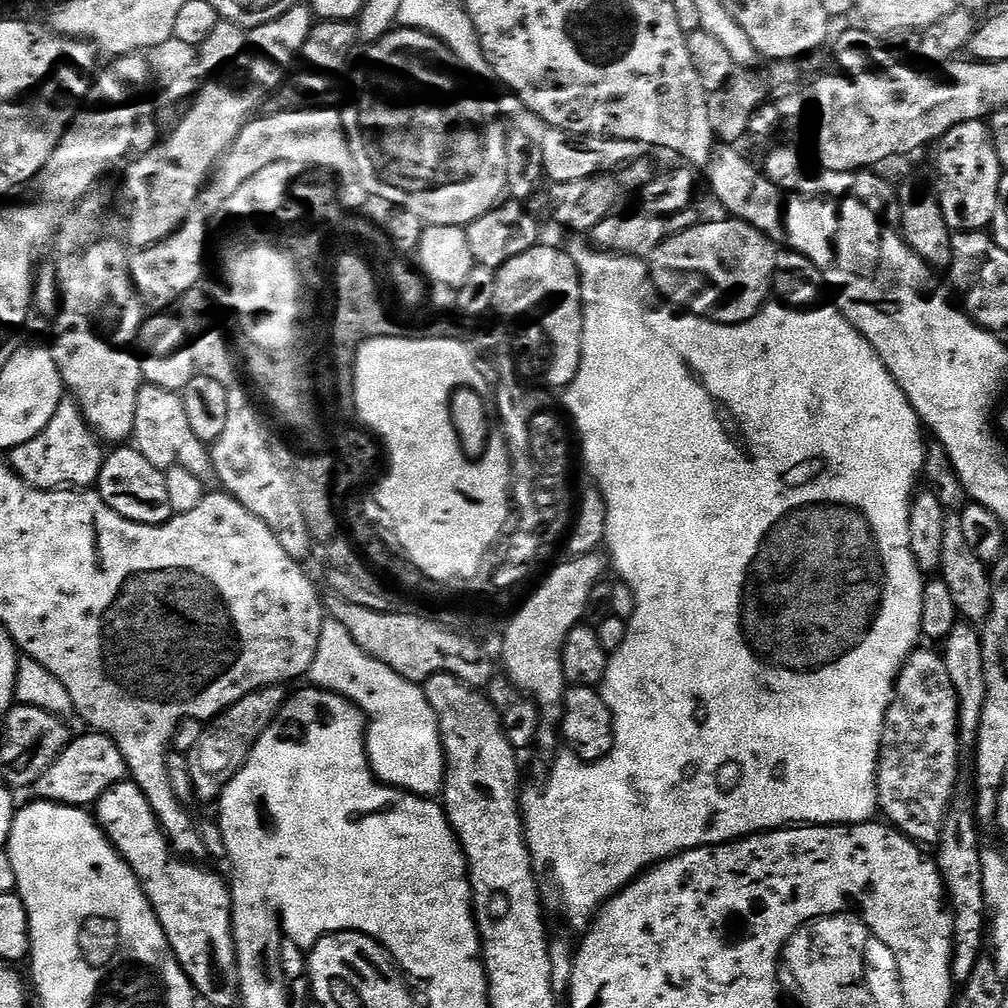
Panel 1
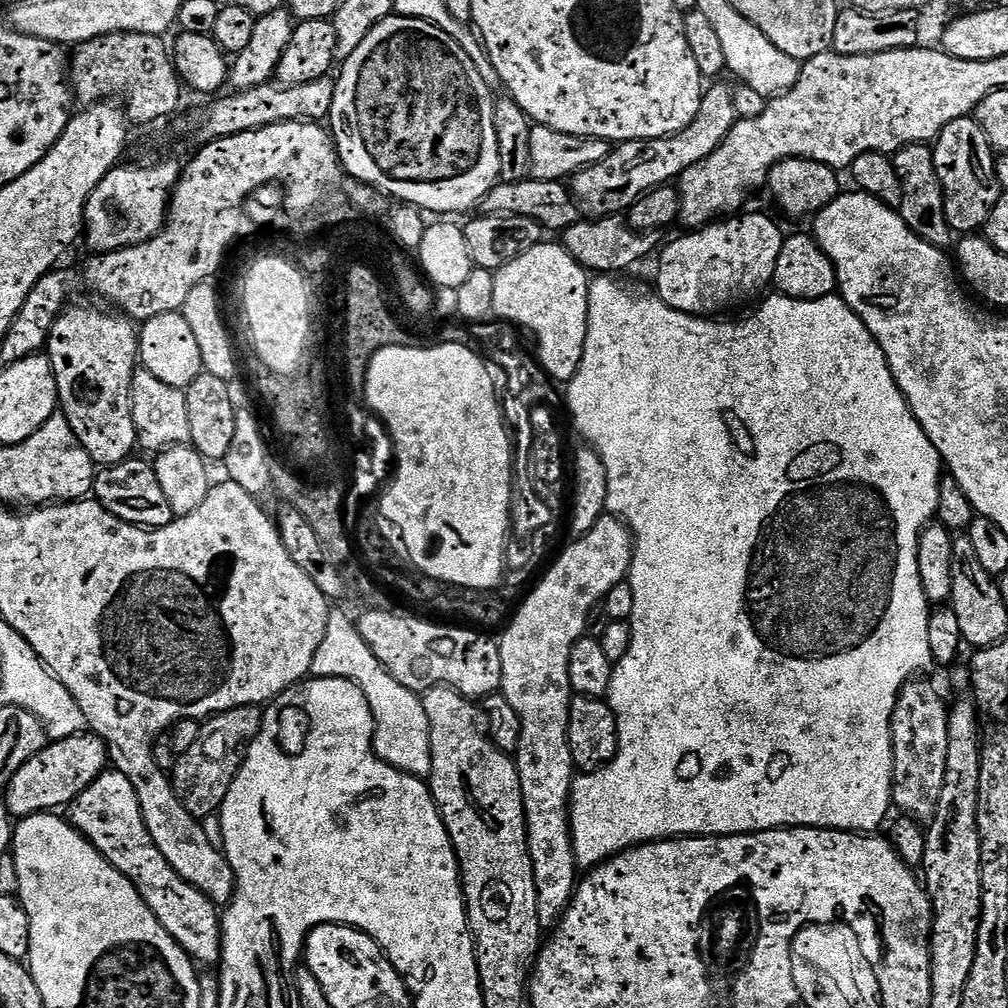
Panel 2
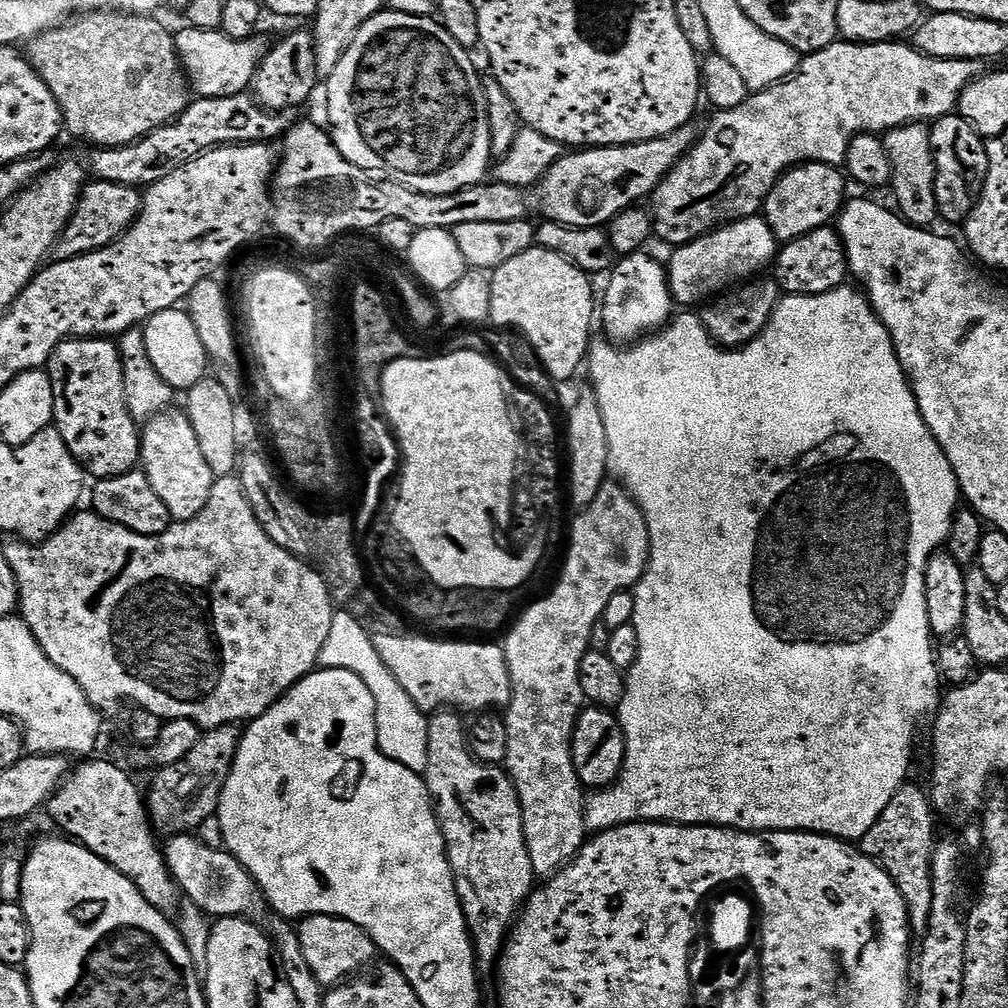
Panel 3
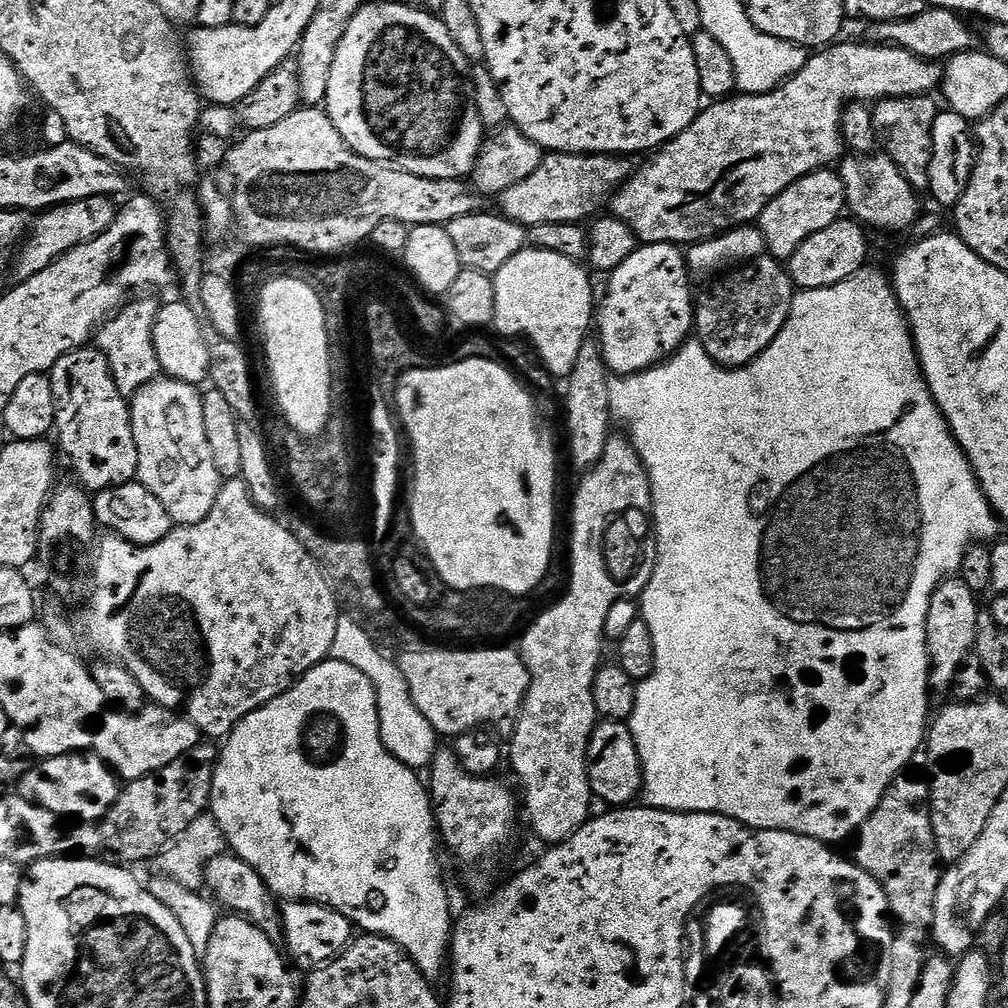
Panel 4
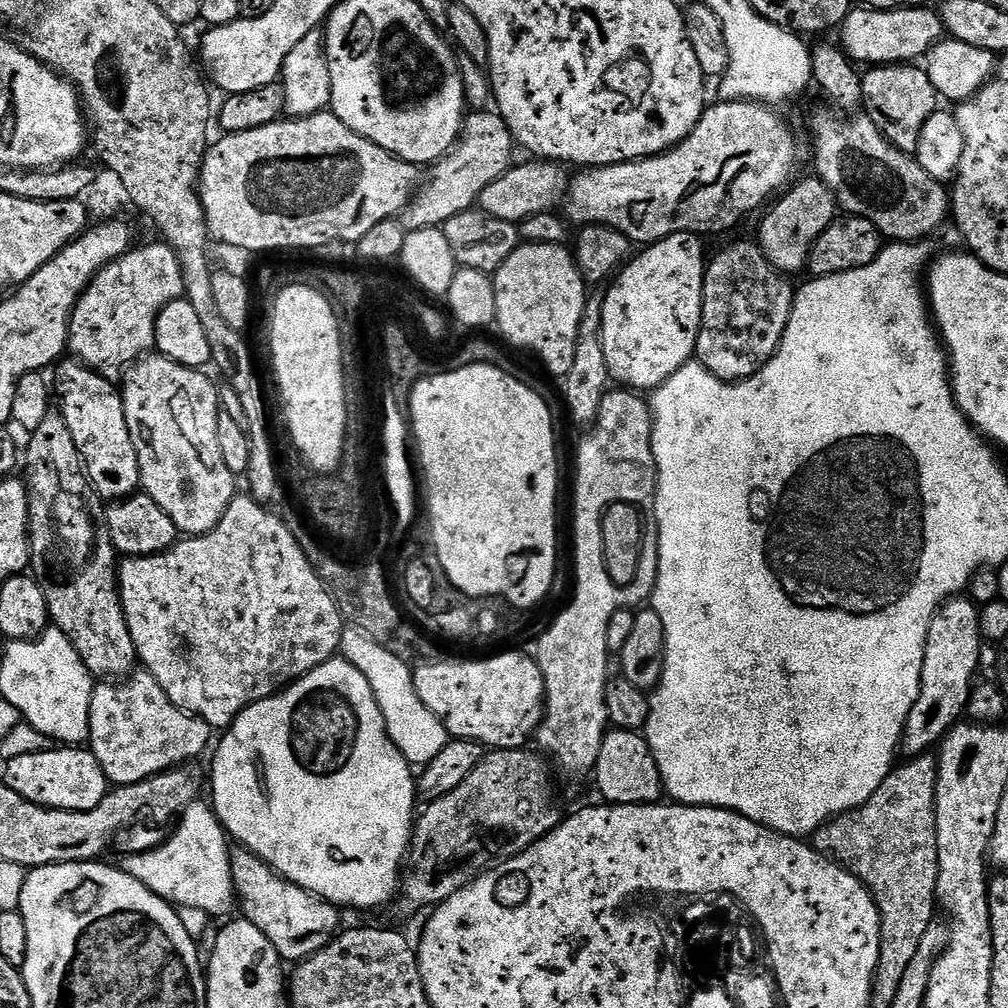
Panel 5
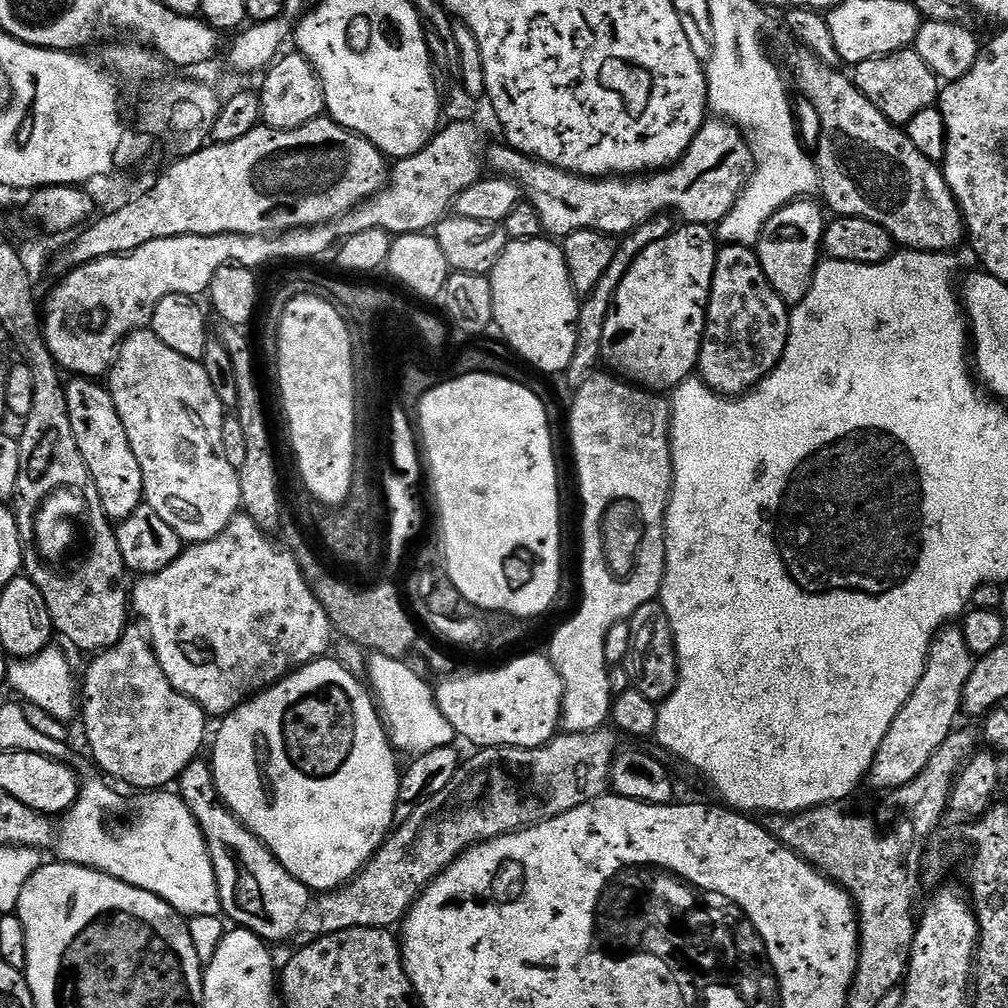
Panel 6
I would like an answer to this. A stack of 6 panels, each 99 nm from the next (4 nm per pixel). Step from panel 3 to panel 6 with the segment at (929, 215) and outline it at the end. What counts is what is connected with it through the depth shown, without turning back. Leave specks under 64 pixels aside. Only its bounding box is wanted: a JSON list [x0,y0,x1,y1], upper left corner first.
[851,47,942,126]

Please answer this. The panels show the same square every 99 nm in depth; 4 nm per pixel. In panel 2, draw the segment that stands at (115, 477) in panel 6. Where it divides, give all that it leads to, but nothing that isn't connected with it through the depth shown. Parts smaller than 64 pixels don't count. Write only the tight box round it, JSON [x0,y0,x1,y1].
[46,304,140,464]

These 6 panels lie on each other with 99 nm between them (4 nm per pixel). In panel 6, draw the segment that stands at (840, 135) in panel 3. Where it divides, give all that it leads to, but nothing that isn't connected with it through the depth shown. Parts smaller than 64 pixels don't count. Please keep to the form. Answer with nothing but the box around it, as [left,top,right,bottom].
[486,118,756,238]

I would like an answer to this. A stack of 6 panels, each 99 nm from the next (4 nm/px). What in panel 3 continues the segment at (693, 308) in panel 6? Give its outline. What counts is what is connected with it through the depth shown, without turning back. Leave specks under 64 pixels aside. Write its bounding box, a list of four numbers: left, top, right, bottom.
[602,250,674,341]

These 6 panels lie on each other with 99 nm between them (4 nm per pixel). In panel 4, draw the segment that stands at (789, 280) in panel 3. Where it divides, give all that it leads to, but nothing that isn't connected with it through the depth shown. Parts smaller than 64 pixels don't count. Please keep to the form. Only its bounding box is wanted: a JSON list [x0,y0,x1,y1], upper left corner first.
[786,218,869,292]

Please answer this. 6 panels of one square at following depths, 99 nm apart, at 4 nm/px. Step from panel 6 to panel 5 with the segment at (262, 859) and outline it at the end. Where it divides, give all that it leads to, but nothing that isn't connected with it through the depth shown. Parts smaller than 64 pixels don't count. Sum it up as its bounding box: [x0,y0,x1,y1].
[231,847,342,962]

